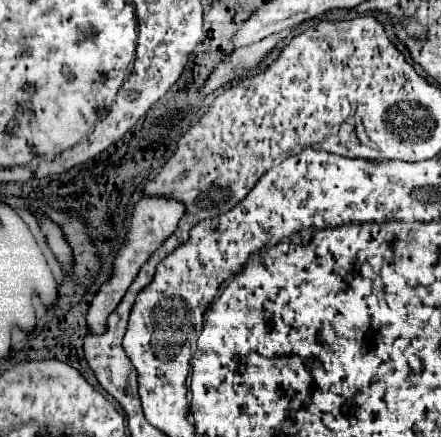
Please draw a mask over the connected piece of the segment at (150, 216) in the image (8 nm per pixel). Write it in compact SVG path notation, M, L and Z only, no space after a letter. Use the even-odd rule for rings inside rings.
M150 196L142 198L132 212L132 222L126 232L124 244L118 250L118 256L114 260L112 276L102 284L102 290L110 292L110 288L114 288L114 270L140 270L140 266L148 260L148 254L152 254L162 244L162 240L166 240L176 230L176 224L182 218L182 214L184 214L184 206L180 202L150 198Z

